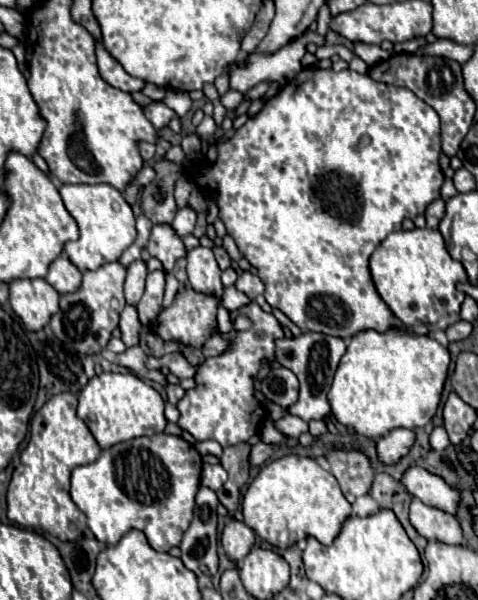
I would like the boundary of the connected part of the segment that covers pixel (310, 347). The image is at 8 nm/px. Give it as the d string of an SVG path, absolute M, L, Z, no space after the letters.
M304 331L296 337L282 337L276 339L276 351L274 351L274 361L280 363L282 367L290 369L298 381L300 381L300 395L294 405L288 407L288 413L294 417L300 417L304 421L310 419L322 419L324 415L330 413L330 403L328 403L328 391L332 387L332 377L340 365L342 355L346 353L346 343L340 337L322 337L320 333L314 331Z

